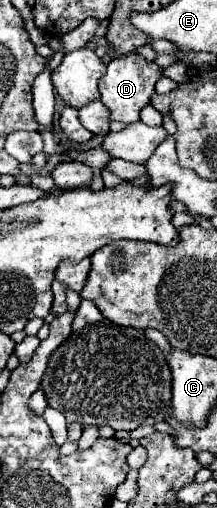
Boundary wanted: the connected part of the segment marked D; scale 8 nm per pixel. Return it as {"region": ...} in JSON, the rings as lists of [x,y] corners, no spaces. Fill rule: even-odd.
{"region":[[[131,53],[123,57],[115,57],[107,65],[107,73],[99,79],[99,93],[103,105],[111,111],[111,121],[121,121],[121,123],[135,123],[139,121],[139,111],[149,103],[155,83],[163,77],[161,67],[155,63],[145,61],[141,55]]]}

